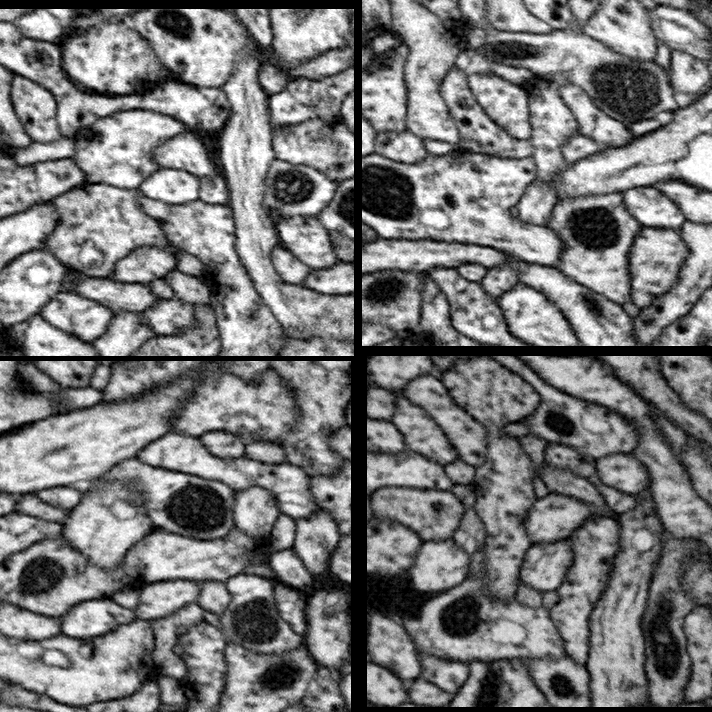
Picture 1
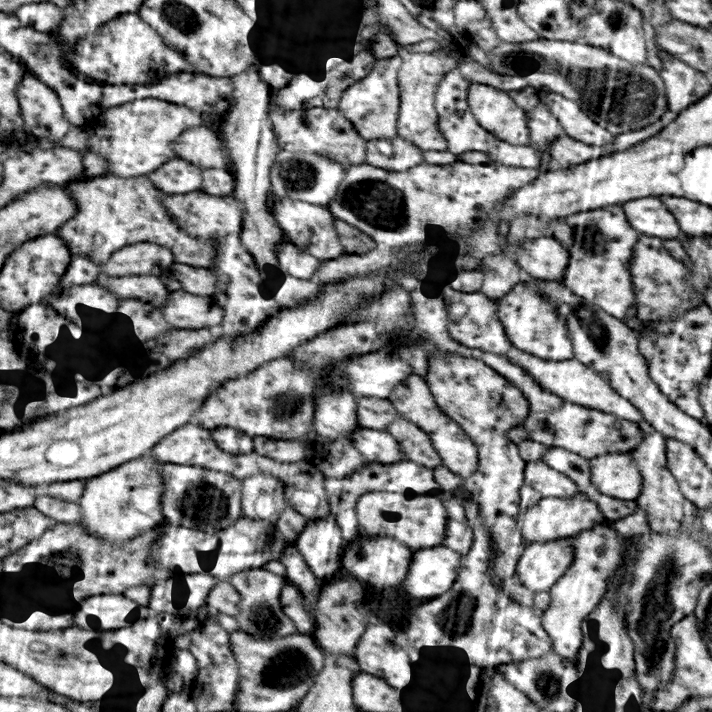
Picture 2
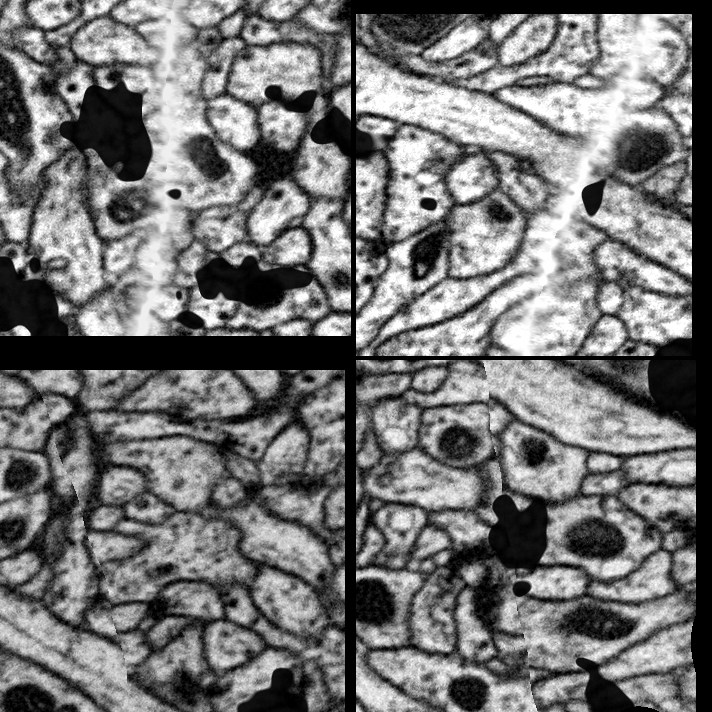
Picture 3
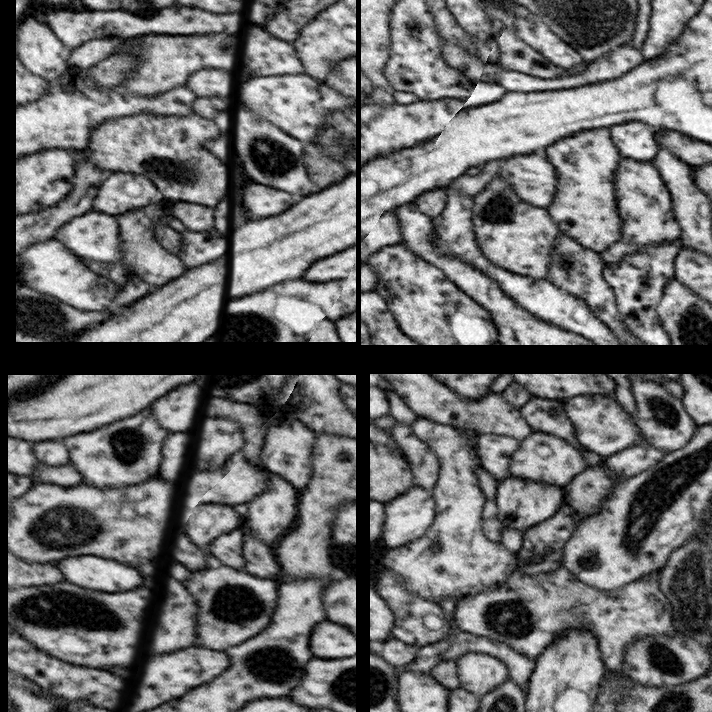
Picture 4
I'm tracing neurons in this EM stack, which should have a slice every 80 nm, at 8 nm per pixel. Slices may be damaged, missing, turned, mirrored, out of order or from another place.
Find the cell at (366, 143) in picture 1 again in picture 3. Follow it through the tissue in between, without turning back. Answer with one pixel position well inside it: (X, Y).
(26, 430)

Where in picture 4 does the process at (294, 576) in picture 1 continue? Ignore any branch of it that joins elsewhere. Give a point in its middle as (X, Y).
(261, 564)

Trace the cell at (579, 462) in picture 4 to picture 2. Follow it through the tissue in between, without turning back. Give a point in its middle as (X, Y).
(551, 518)

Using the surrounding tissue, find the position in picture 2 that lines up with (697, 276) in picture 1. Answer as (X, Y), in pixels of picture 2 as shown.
(691, 286)

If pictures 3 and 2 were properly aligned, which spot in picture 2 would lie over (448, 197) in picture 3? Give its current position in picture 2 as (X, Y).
(577, 277)

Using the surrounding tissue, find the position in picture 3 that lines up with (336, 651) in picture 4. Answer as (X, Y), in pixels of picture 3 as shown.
(284, 258)

